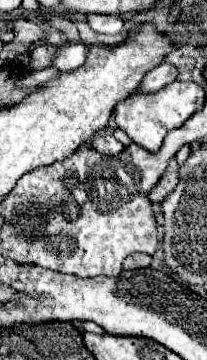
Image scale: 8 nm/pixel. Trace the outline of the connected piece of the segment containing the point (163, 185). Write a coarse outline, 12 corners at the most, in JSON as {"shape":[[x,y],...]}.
{"shape":[[173,159],[165,177],[149,193],[151,203],[163,203],[179,183],[179,165]]}

